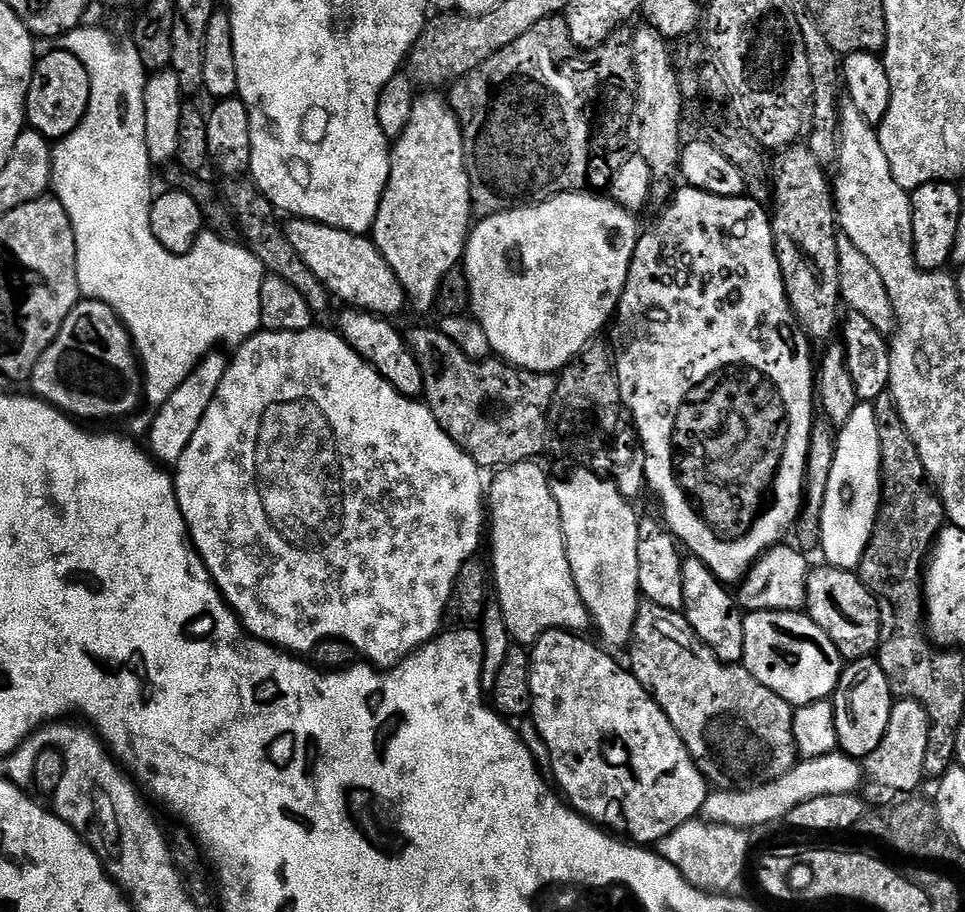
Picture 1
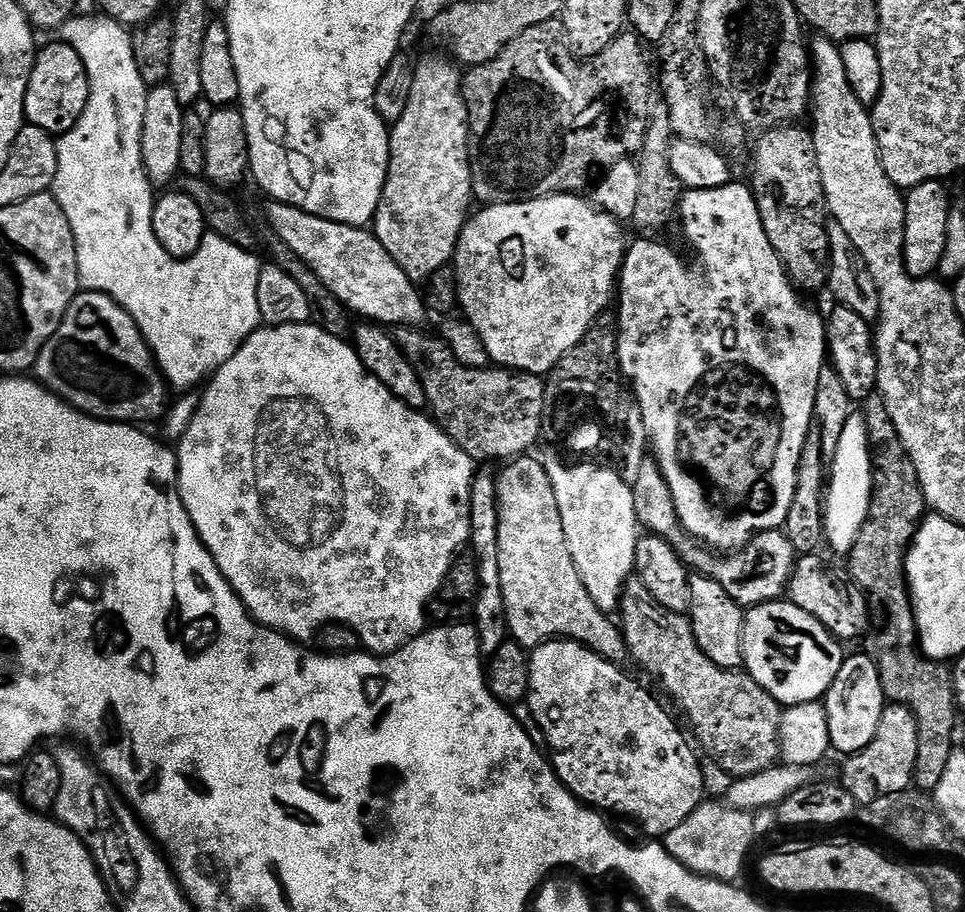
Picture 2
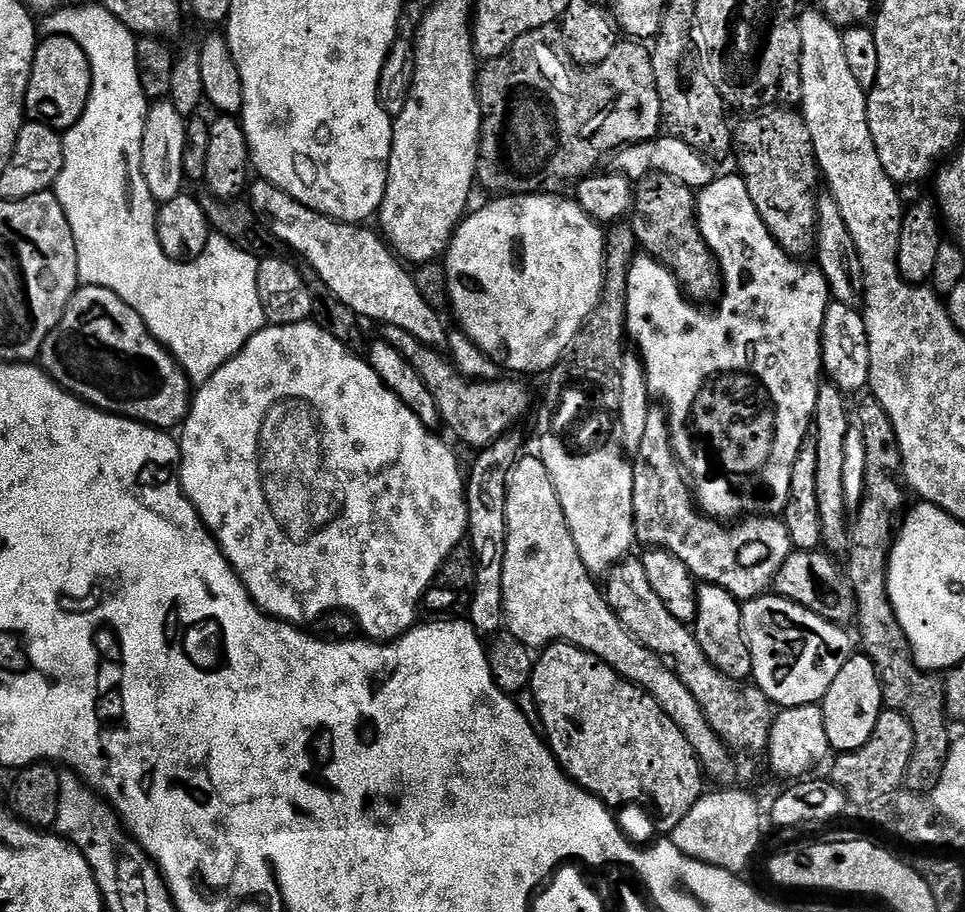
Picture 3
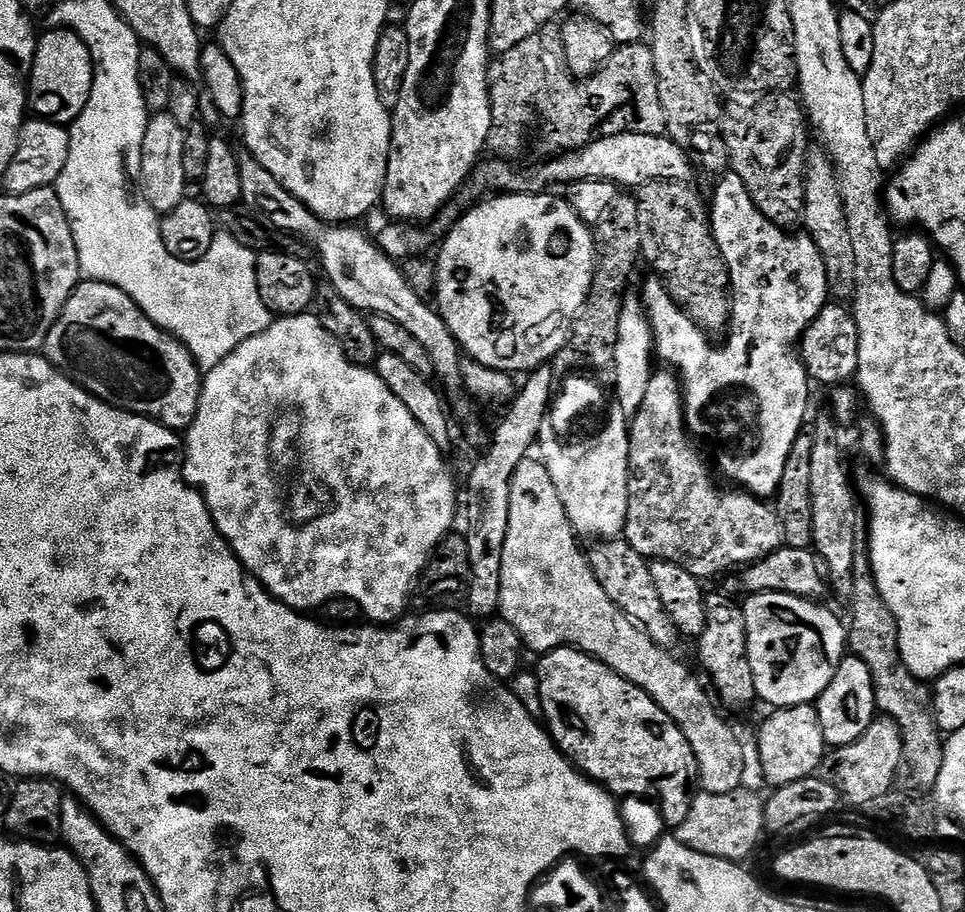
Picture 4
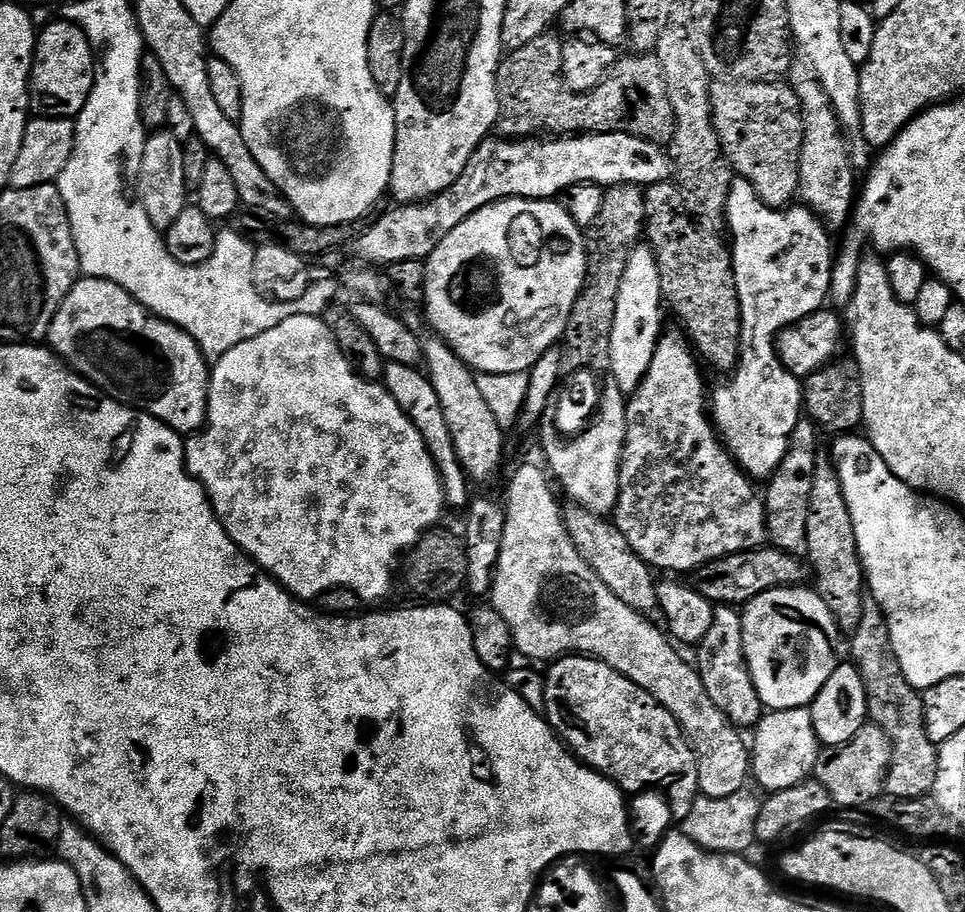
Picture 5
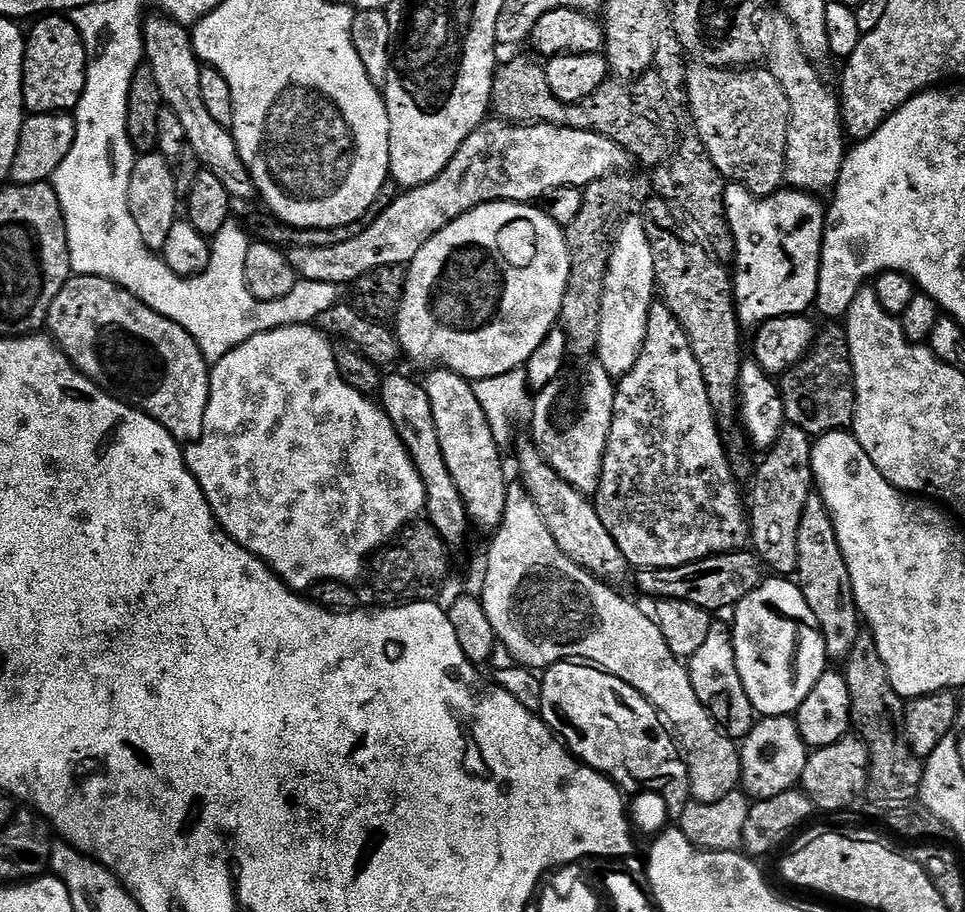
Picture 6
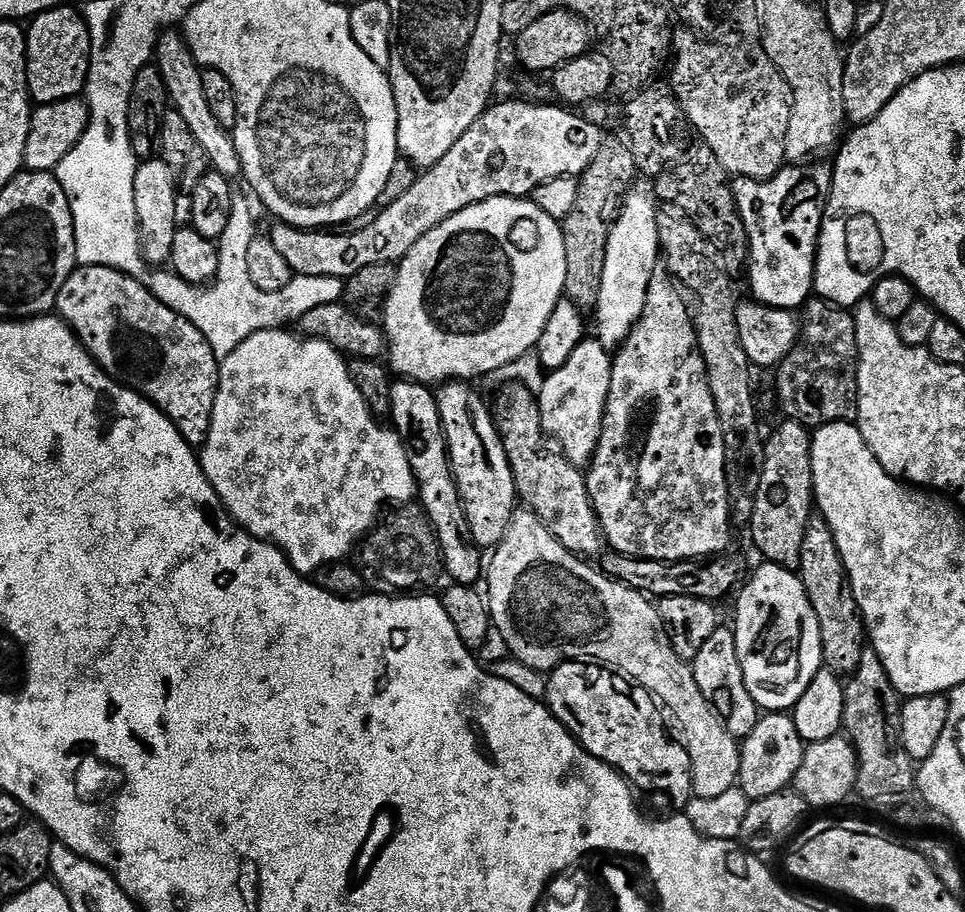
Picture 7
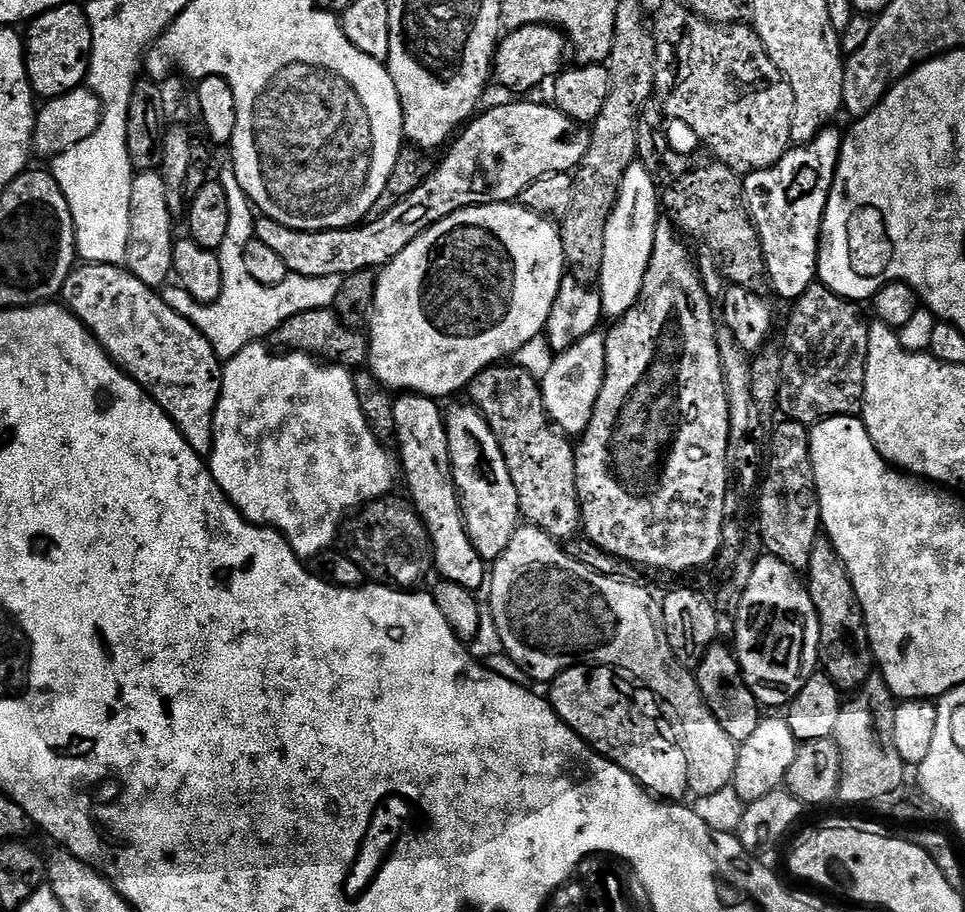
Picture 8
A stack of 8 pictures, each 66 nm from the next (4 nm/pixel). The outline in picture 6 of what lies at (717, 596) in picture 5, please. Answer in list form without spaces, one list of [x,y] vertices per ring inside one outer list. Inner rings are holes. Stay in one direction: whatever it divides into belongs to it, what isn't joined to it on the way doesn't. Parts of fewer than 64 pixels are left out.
[[[737,550],[686,562],[682,566],[645,568],[639,575],[641,590],[648,596],[656,596],[657,601],[685,600],[708,612],[719,614],[723,608],[735,609],[742,598],[746,598],[746,594],[764,583],[766,564],[755,551]]]

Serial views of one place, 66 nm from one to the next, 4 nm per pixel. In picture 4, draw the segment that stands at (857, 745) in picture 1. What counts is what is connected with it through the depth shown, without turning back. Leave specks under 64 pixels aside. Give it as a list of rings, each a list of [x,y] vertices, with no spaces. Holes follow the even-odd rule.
[[[845,655],[836,668],[834,678],[830,678],[830,686],[826,686],[819,700],[815,701],[814,707],[820,719],[825,745],[829,749],[850,746],[850,742],[858,742],[858,738],[866,734],[866,730],[878,716],[870,666],[866,666],[866,662],[862,662],[856,656]]]

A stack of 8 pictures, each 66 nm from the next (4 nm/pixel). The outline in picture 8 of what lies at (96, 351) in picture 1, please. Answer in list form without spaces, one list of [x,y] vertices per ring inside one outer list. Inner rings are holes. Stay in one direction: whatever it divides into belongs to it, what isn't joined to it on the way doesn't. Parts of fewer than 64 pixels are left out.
[[[81,263],[66,278],[62,300],[68,311],[73,312],[92,333],[92,337],[104,347],[109,358],[123,368],[124,373],[136,381],[152,397],[153,402],[162,406],[190,447],[199,456],[211,457],[212,427],[220,397],[222,361],[216,357],[216,351],[208,339],[189,320],[178,315],[157,289],[147,288],[138,282],[138,278],[134,278],[134,274],[124,266]]]

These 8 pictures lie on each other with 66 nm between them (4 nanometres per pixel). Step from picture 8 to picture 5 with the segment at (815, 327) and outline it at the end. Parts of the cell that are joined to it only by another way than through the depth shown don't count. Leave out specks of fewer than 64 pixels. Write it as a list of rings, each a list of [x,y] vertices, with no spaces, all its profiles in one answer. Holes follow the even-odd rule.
[[[837,359],[831,364],[825,364],[814,374],[806,377],[802,384],[804,394],[803,411],[807,419],[801,419],[792,431],[787,454],[767,481],[768,493],[763,493],[764,510],[768,514],[768,540],[771,547],[780,548],[791,556],[807,557],[806,518],[810,506],[810,490],[813,489],[814,466],[818,455],[816,430],[808,422],[808,416],[817,420],[824,428],[829,428],[832,434],[848,434],[861,427],[864,418],[864,403],[862,402],[862,382],[860,371],[855,359]]]

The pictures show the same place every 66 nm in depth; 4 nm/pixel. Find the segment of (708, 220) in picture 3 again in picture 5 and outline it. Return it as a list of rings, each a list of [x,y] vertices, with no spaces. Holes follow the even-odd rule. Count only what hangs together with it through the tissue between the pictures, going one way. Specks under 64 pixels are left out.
[[[739,178],[733,179],[732,183],[728,185],[728,203],[726,205],[726,225],[728,224],[728,228],[730,231],[732,231],[732,242],[730,240],[730,249],[732,253],[732,262],[733,262],[733,270],[734,274],[737,278],[737,290],[738,290],[738,302],[741,304],[741,334],[740,334],[740,363],[736,365],[734,371],[731,373],[730,379],[732,381],[729,382],[729,384],[720,384],[717,386],[716,389],[711,389],[710,392],[710,419],[724,445],[725,448],[728,450],[728,455],[732,457],[733,460],[736,461],[737,464],[740,465],[741,469],[749,477],[757,478],[756,476],[764,476],[763,478],[771,477],[772,473],[775,471],[775,469],[778,467],[779,463],[782,462],[783,456],[787,454],[787,450],[789,448],[789,440],[791,438],[792,431],[796,427],[796,424],[799,423],[802,419],[802,405],[804,403],[804,394],[802,391],[802,380],[801,377],[795,376],[794,373],[791,372],[790,369],[787,368],[784,363],[780,361],[780,353],[776,350],[776,338],[780,335],[781,332],[784,331],[786,328],[791,328],[793,324],[799,324],[800,320],[802,318],[806,318],[810,314],[814,314],[815,312],[821,311],[825,307],[826,301],[829,299],[830,293],[832,291],[832,265],[834,263],[834,248],[832,252],[832,242],[828,238],[830,236],[829,229],[825,228],[823,222],[821,222],[820,219],[818,219],[817,216],[814,215],[813,212],[811,212],[808,208],[805,208],[803,206],[789,206],[783,210],[777,210],[774,208],[768,207],[768,205],[763,204],[761,200],[758,198],[758,194],[754,190],[754,186],[749,180],[741,180]]]

